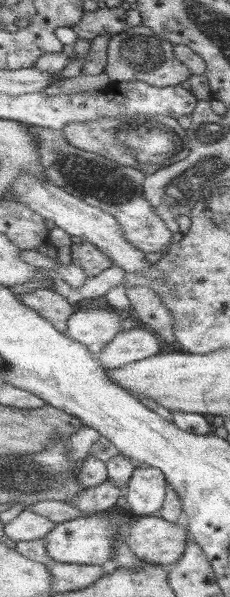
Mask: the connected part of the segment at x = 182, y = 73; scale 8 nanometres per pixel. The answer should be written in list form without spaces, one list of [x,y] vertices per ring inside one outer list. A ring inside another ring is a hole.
[[[144,24],[127,27],[123,32],[113,35],[109,41],[104,72],[109,76],[111,83],[142,81],[155,87],[179,85],[192,74],[191,70],[175,57],[173,46],[169,40],[157,37]]]

